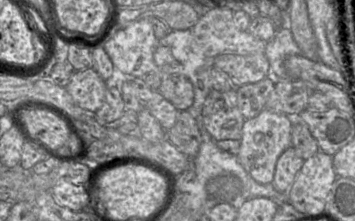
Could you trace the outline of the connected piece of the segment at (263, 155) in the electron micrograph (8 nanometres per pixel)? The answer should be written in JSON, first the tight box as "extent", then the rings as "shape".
{"extent":[237,108,293,184],"shape":[[[264,108],[257,116],[245,119],[237,159],[257,183],[272,184],[280,155],[291,147],[293,119]]]}

